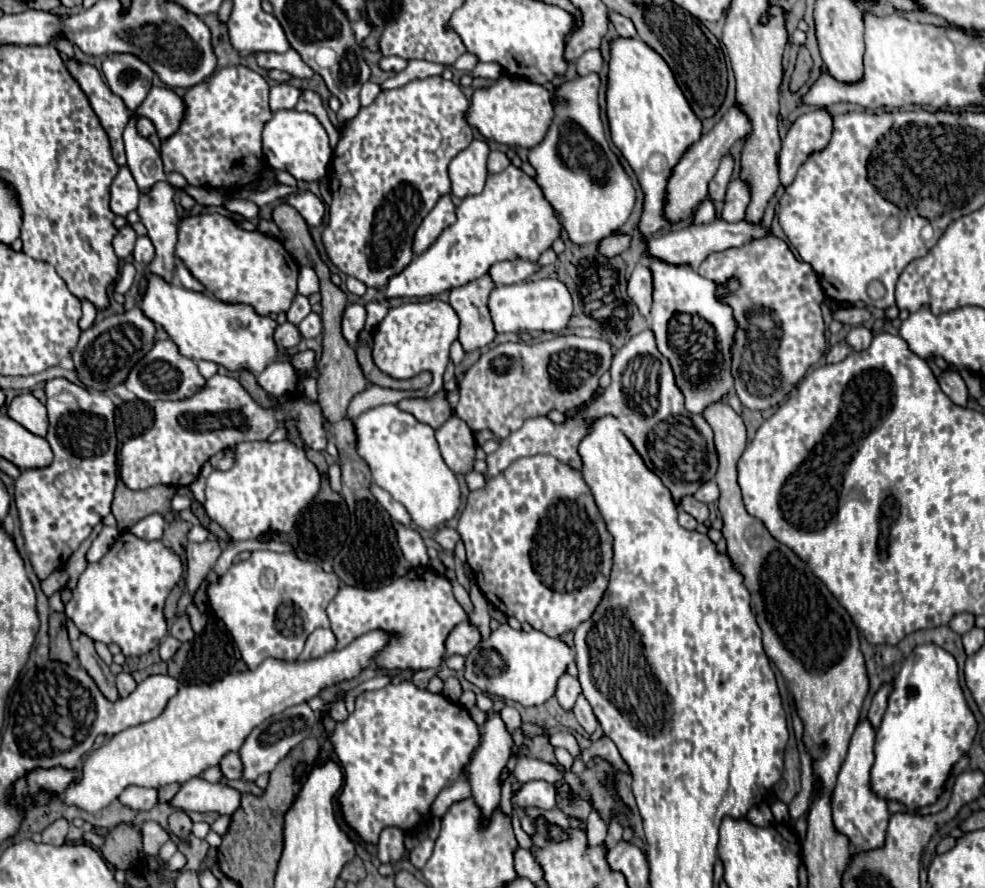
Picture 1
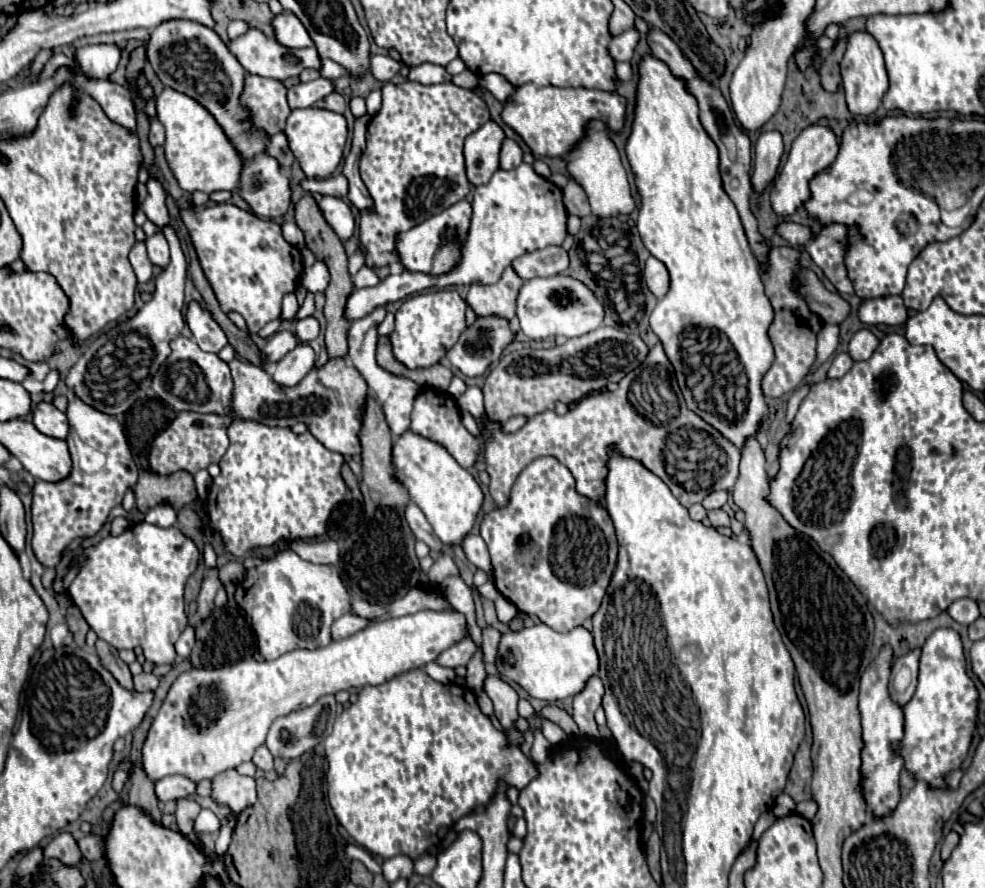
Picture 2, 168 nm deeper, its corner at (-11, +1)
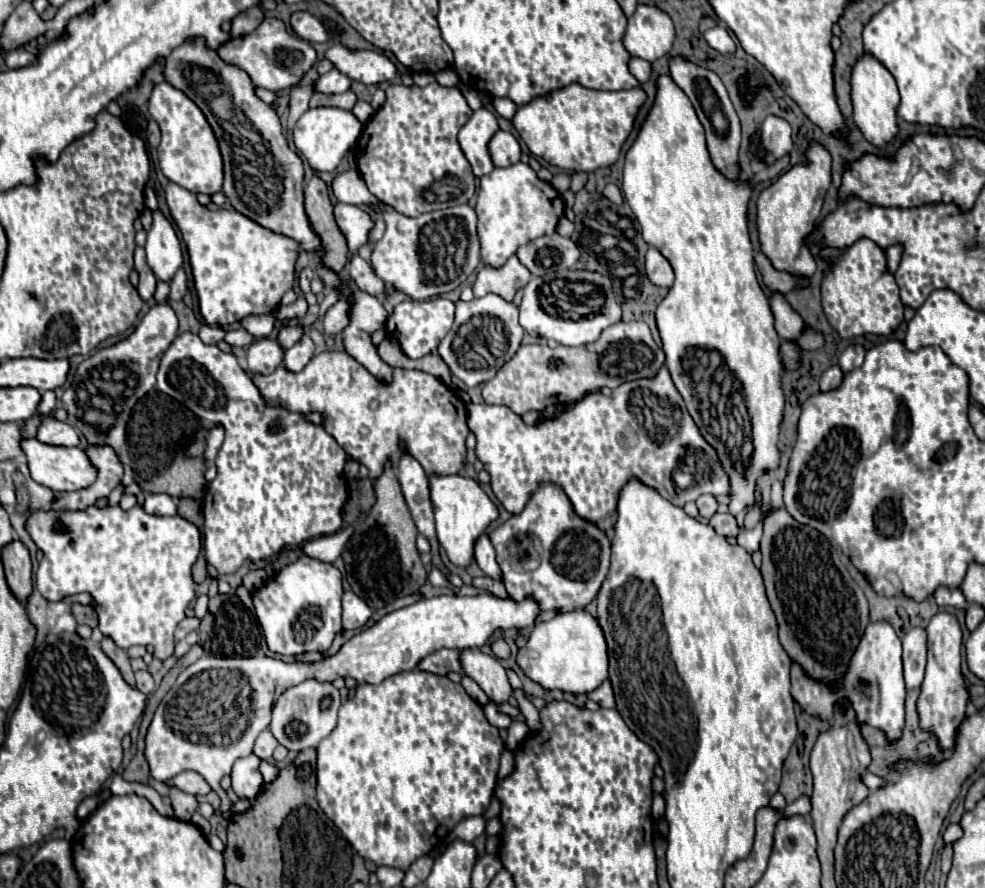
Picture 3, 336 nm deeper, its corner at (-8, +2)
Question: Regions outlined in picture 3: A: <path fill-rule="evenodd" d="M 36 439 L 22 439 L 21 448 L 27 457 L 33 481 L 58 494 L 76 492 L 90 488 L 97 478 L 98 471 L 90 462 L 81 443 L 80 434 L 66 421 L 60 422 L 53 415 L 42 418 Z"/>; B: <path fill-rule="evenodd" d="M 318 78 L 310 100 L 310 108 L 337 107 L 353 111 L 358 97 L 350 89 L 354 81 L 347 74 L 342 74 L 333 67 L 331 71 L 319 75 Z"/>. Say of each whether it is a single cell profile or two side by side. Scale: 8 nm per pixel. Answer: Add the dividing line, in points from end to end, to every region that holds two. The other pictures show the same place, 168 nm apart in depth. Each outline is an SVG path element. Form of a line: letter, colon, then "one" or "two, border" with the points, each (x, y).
A: two, border (35, 439), (51, 445), (82, 446)
B: two, border (350, 89), (337, 93), (315, 91)

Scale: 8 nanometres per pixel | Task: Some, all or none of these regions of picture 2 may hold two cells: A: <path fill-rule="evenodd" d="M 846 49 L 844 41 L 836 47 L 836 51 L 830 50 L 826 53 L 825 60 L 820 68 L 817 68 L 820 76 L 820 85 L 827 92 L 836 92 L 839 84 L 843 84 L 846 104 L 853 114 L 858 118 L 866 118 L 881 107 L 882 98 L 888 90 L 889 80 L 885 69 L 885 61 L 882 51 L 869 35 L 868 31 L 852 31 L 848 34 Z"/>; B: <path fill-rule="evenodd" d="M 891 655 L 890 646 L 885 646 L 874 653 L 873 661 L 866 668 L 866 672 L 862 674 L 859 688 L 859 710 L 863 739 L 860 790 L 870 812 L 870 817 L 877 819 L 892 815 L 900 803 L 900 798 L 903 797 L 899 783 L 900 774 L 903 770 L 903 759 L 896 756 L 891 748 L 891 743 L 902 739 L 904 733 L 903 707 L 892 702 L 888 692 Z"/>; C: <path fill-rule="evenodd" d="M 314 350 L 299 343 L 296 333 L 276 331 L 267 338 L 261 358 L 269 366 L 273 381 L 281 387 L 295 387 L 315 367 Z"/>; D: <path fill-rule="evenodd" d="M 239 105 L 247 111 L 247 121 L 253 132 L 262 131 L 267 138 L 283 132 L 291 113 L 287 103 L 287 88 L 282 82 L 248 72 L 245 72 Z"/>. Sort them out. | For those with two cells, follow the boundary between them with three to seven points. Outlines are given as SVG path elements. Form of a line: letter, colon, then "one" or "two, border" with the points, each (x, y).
A: two, border (844, 51), (838, 64), (841, 82)
B: one
C: two, border (299, 343), (276, 362), (268, 365)
D: one

